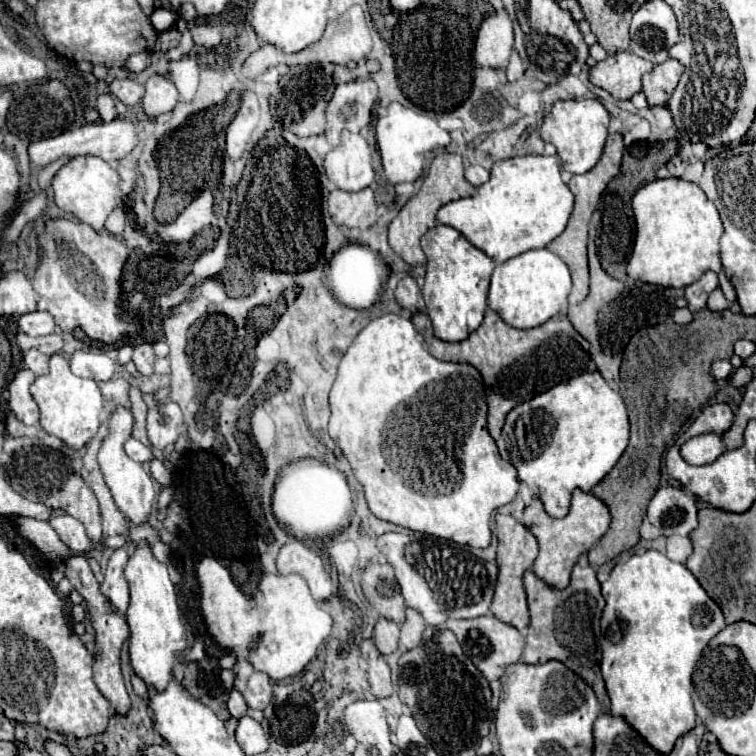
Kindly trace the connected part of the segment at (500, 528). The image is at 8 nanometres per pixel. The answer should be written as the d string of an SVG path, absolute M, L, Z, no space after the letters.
M497 515L495 517L495 527L497 527L497 565L499 565L499 579L497 579L497 589L495 589L495 599L491 603L491 613L519 631L525 631L529 625L529 609L527 609L527 595L523 587L523 573L533 565L537 553L539 553L539 543L535 535L513 515Z

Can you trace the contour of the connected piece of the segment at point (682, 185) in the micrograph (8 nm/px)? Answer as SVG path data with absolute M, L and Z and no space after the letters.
M655 179L635 193L633 213L637 231L633 253L627 263L627 275L631 279L663 287L687 287L695 283L705 271L715 271L727 301L733 303L737 299L719 259L723 223L715 203L707 199L699 185L681 179Z

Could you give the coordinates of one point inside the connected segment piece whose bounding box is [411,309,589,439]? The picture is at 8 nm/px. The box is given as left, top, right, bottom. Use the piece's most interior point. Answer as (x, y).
(556, 355)

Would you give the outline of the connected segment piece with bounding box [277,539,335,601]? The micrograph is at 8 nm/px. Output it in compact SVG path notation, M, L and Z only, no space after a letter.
M289 539L283 543L277 555L277 571L281 575L299 573L307 581L311 595L317 601L329 601L335 595L335 587L327 571L327 563L303 541L293 539L291 543L288 542Z

